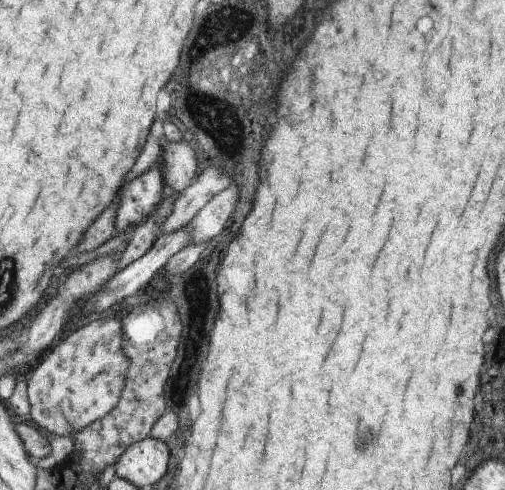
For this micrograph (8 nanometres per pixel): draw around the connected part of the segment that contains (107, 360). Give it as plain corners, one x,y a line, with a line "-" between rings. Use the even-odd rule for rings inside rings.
89,319
75,328
59,345
47,353
47,357
39,360
39,365
31,371
27,381
27,399
29,413
24,420
37,430
51,436
65,437
69,433
77,433
79,429
91,425
93,421
107,415
119,401
125,371
129,367
129,359
121,349
121,327
117,319

